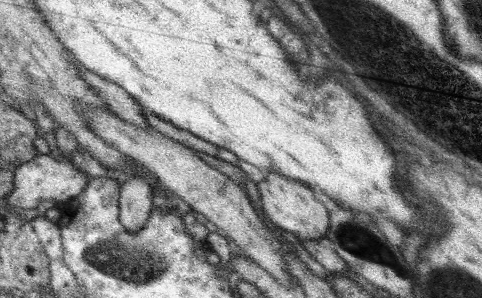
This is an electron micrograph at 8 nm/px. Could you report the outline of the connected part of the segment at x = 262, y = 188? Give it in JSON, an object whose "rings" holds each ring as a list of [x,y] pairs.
{"rings":[[[266,172],[266,180],[256,183],[260,192],[260,202],[265,216],[279,228],[293,232],[298,239],[306,242],[326,243],[326,233],[329,231],[330,213],[322,202],[314,197],[314,192],[308,186],[278,176],[276,172]]]}

